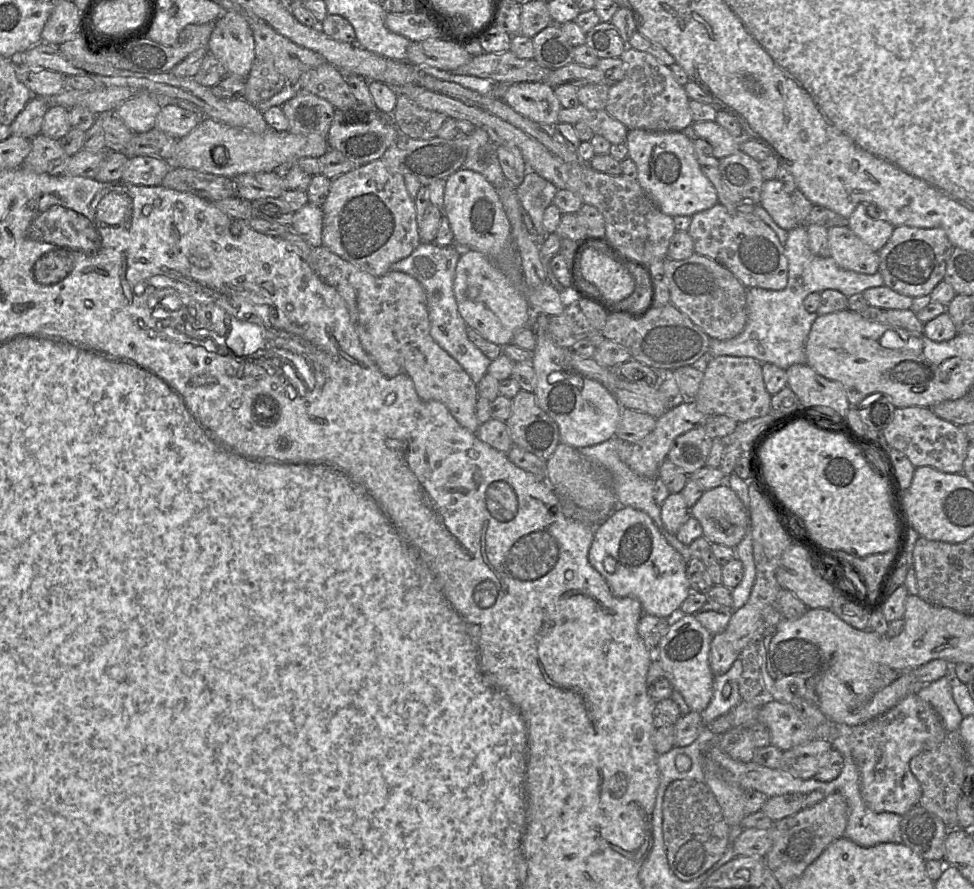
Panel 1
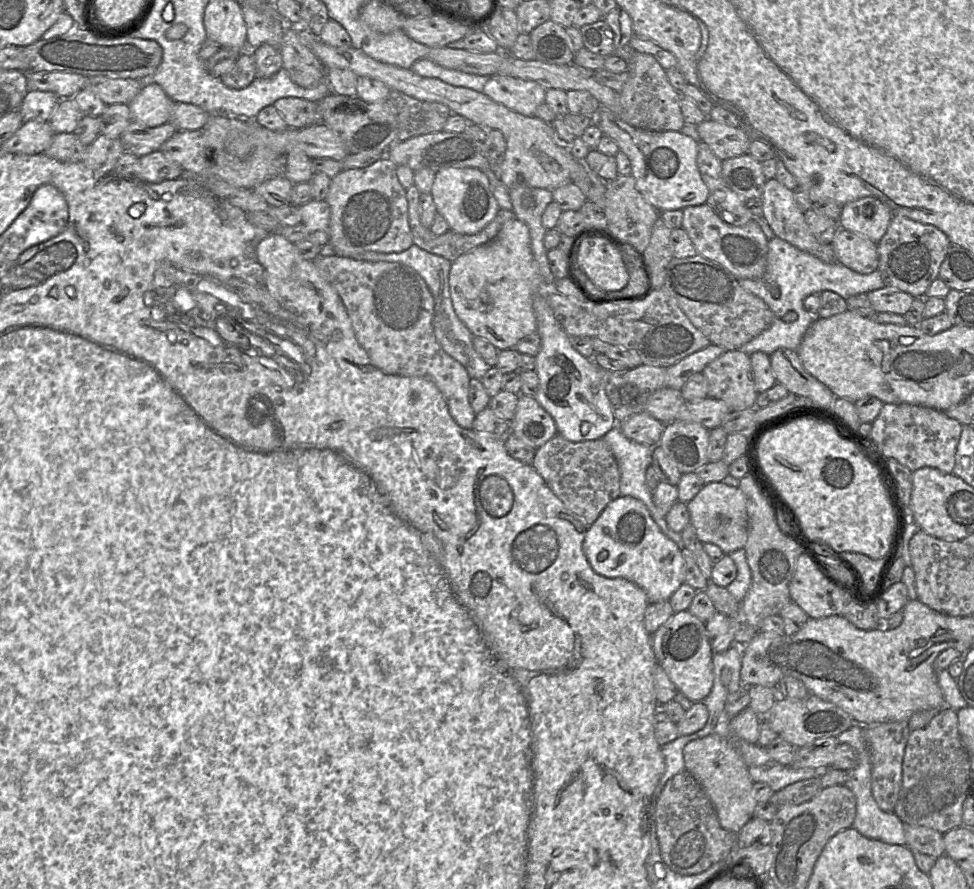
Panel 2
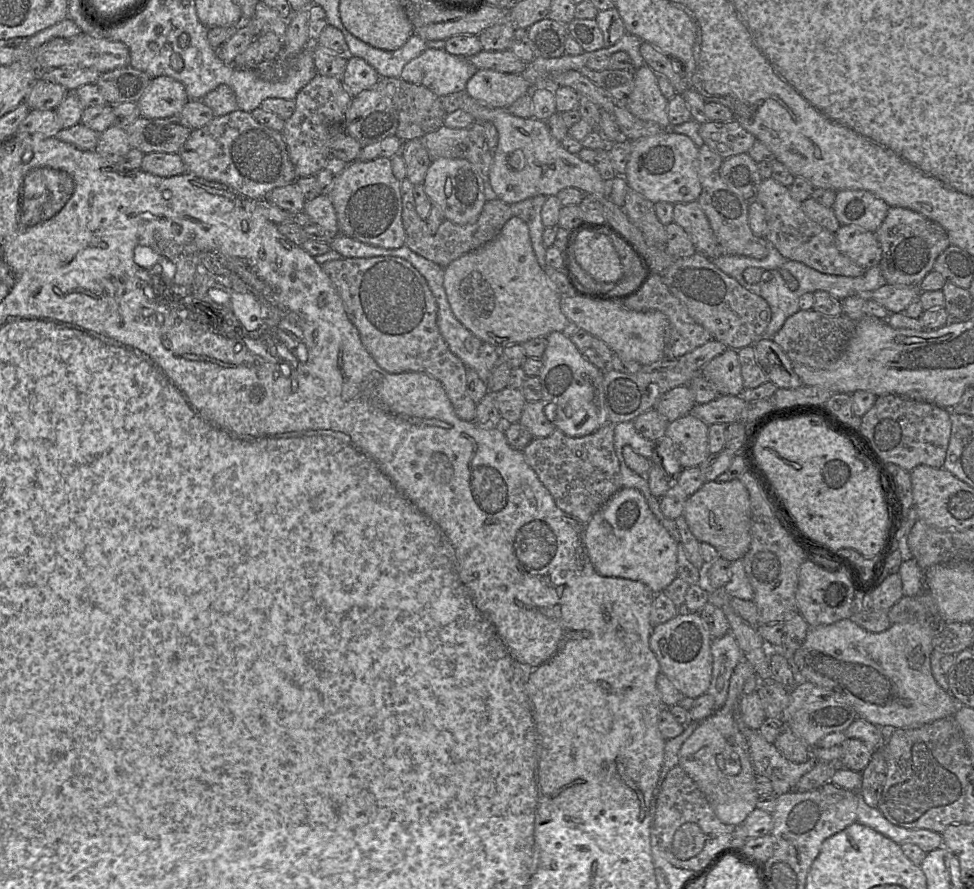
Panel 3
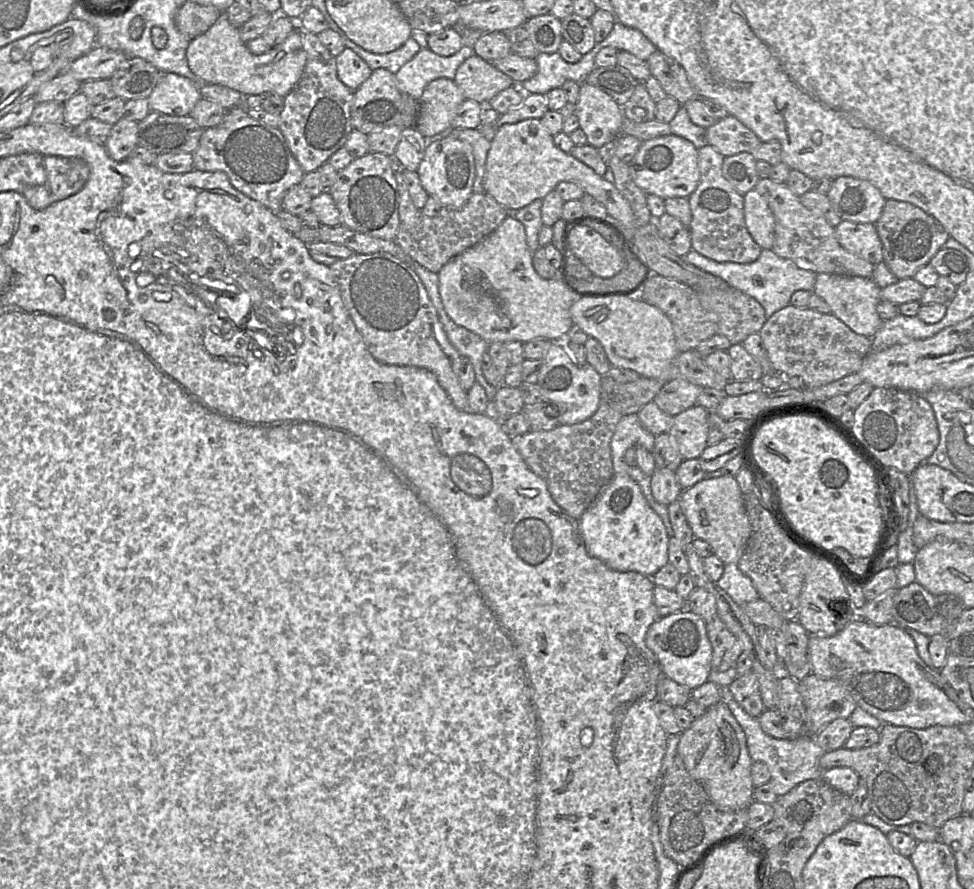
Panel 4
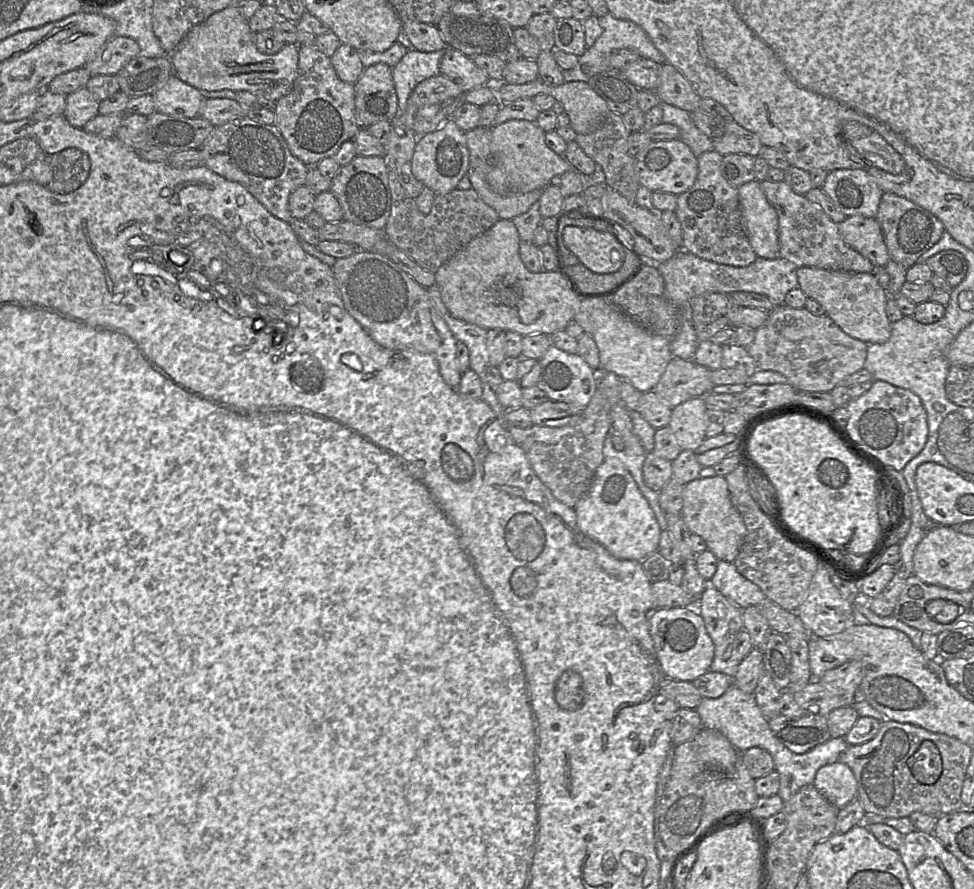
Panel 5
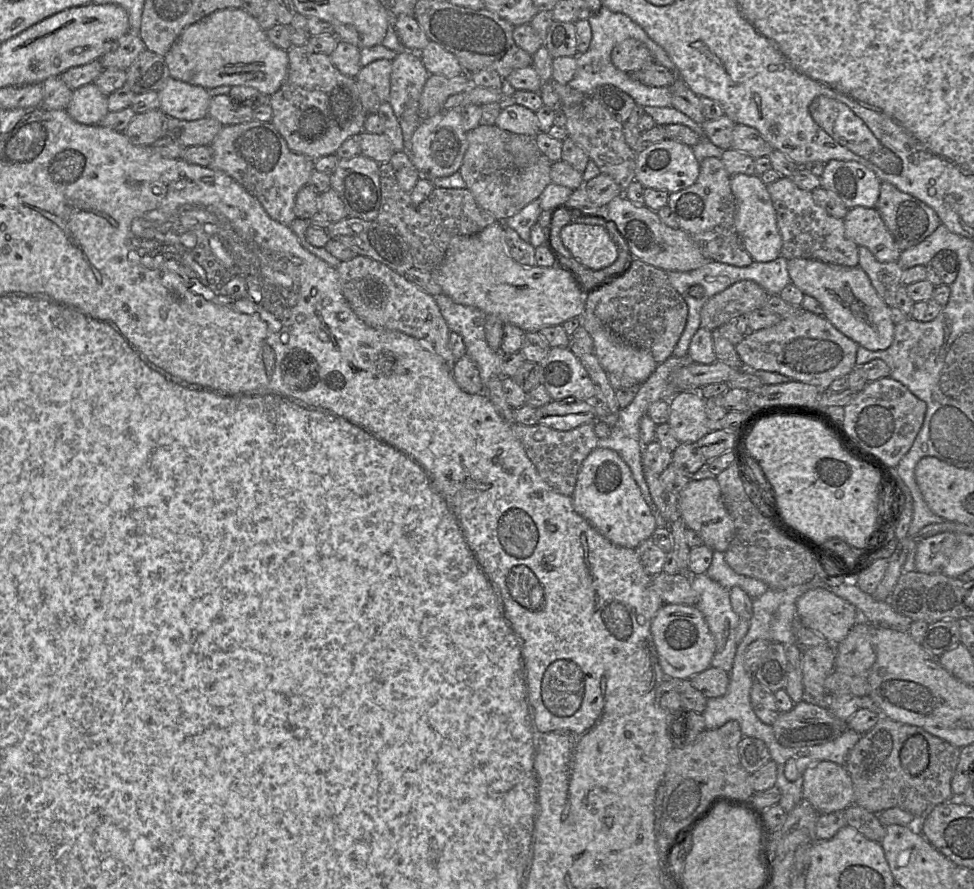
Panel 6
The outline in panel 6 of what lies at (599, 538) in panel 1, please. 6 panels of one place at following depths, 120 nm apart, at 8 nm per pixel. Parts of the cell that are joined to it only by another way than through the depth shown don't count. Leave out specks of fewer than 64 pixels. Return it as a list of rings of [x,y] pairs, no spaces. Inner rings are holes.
[[[597,447],[584,459],[571,497],[575,510],[617,546],[635,549],[651,538],[657,527],[629,466],[611,449]]]

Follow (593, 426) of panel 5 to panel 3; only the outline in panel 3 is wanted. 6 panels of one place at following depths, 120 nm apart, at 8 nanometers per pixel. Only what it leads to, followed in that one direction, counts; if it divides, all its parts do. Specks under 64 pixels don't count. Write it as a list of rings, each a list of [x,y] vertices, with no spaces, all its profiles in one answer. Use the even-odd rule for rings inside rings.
[[[608,421],[592,434],[580,438],[569,437],[555,429],[548,437],[533,438],[522,451],[556,505],[584,524],[622,488],[619,461],[614,450],[614,425]]]

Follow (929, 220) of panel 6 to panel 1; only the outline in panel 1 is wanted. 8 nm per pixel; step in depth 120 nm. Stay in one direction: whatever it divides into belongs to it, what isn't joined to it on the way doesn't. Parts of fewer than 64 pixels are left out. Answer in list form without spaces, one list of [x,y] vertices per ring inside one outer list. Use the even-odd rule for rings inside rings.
[[[895,227],[888,242],[878,251],[878,272],[883,277],[884,286],[911,298],[930,295],[943,280],[954,247],[941,228]]]

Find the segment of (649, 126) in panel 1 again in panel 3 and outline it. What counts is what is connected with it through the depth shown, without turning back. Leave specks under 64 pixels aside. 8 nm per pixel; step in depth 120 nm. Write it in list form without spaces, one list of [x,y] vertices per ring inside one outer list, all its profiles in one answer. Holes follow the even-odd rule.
[[[646,64],[634,69],[633,90],[626,100],[626,107],[637,118],[652,121],[670,129],[668,99],[659,88],[656,73]]]

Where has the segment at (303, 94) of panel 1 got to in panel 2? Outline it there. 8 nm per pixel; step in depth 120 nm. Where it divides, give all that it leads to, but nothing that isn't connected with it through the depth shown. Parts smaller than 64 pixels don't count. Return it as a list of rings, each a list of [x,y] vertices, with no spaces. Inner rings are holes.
[[[285,97],[272,106],[279,112],[288,128],[302,129],[318,123],[318,103],[309,100]]]

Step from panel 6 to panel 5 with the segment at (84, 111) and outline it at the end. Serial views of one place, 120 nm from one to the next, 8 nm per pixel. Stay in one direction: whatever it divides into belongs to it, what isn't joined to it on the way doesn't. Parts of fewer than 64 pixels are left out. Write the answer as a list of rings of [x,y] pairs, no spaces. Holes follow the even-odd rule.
[[[82,87],[66,96],[66,107],[62,115],[71,126],[82,128],[99,114],[99,104],[90,91]]]

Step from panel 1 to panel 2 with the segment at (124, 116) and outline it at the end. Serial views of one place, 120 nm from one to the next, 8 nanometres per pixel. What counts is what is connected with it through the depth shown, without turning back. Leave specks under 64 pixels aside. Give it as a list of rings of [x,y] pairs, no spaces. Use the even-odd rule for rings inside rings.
[[[145,81],[128,107],[133,122],[156,127],[170,121],[175,103],[160,85]]]

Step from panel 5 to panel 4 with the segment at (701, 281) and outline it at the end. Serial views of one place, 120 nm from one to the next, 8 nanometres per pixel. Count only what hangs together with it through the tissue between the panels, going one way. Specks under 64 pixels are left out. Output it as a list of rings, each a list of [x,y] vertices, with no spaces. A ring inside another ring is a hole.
[[[762,249],[759,258],[752,263],[717,262],[695,250],[684,257],[686,262],[702,271],[721,278],[729,286],[751,296],[764,308],[767,319],[775,312],[790,305],[792,294],[799,290],[813,292],[816,274],[799,268],[791,259],[777,256],[772,249]]]

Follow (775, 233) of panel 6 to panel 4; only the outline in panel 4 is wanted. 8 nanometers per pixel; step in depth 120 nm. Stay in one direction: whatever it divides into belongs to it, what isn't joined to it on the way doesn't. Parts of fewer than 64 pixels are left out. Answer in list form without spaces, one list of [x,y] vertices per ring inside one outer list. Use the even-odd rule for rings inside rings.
[[[756,189],[744,195],[744,218],[754,241],[762,249],[772,249],[775,231],[774,215],[766,200]]]

